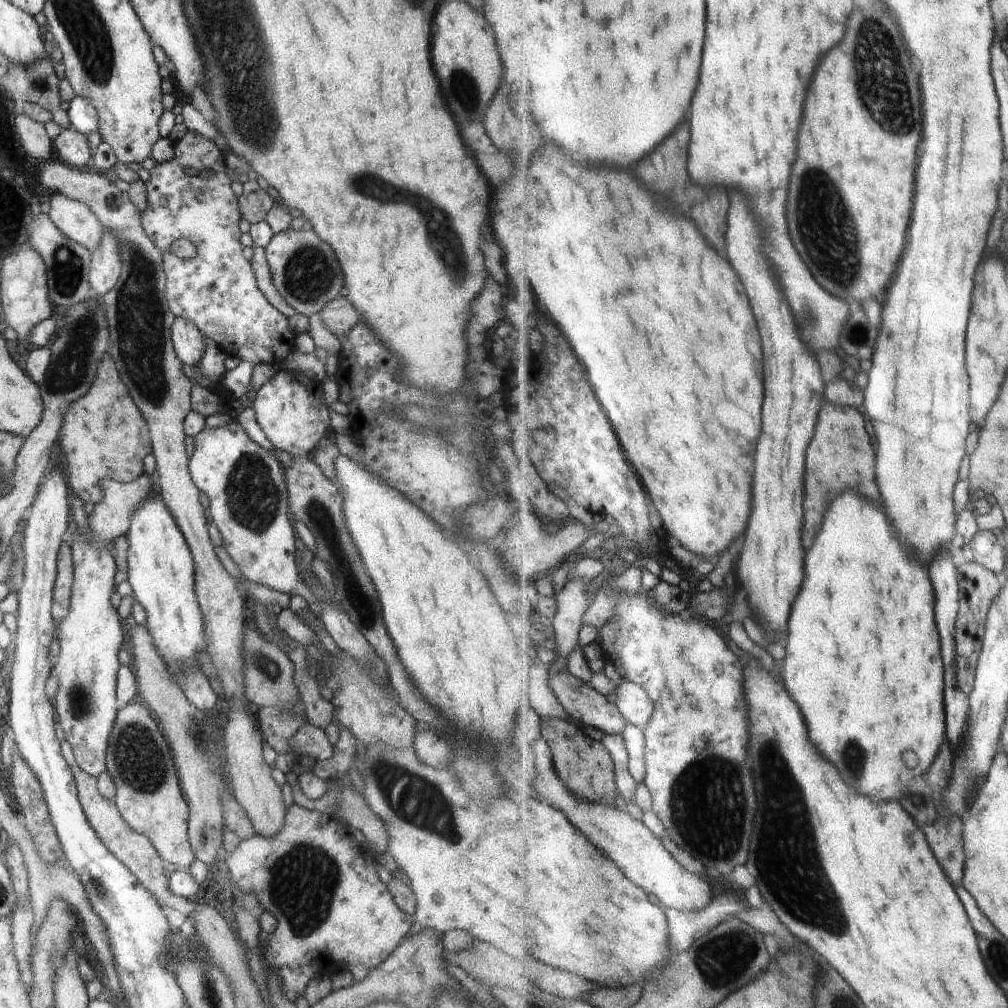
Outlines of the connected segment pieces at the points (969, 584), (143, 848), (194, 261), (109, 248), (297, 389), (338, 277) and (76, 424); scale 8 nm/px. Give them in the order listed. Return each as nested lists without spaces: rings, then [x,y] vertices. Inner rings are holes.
[[[976,560],[962,564],[958,567],[959,585],[961,588],[961,609],[957,620],[958,658],[957,667],[959,674],[959,687],[971,695],[975,691],[979,660],[984,646],[984,638],[987,633],[987,620],[989,612],[1003,586],[997,572],[984,566]]]
[[[62,738],[59,741],[61,746],[61,755],[69,764],[69,769],[73,774],[76,786],[77,797],[80,801],[82,810],[84,811],[88,824],[94,829],[94,832],[100,837],[100,840],[106,845],[106,848],[114,855],[136,878],[140,884],[152,893],[158,904],[164,907],[164,900],[171,894],[168,886],[168,871],[165,869],[165,860],[158,854],[154,845],[146,838],[146,836],[132,830],[118,812],[115,802],[100,795],[97,782],[94,777],[86,774],[76,762],[73,750]]]
[[[188,130],[186,131],[184,137],[178,141],[175,141],[175,155],[171,161],[160,163],[155,166],[155,168],[149,170],[150,180],[145,184],[145,189],[147,192],[147,207],[140,213],[141,223],[143,231],[148,238],[152,240],[154,244],[163,252],[163,267],[166,275],[165,282],[165,291],[166,298],[169,309],[172,311],[175,317],[180,317],[186,320],[189,320],[200,330],[204,337],[211,338],[218,344],[218,346],[225,352],[228,353],[229,356],[238,356],[242,361],[248,361],[252,365],[256,364],[265,364],[265,365],[274,365],[278,367],[278,365],[282,366],[282,362],[284,362],[285,358],[294,350],[295,347],[295,338],[296,334],[293,332],[290,324],[288,323],[287,316],[284,316],[279,310],[276,310],[262,292],[257,287],[257,280],[255,279],[254,271],[252,270],[251,262],[248,261],[244,254],[242,253],[242,249],[244,246],[240,243],[240,227],[238,227],[238,222],[241,216],[241,212],[239,209],[239,202],[237,197],[234,195],[234,192],[230,188],[230,184],[232,184],[233,180],[230,178],[229,174],[226,172],[227,166],[225,165],[225,157],[222,156],[220,150],[216,147],[216,143],[213,140],[207,139],[203,135],[196,133],[196,131]],[[200,170],[212,170],[212,176],[210,178],[200,178],[196,172],[200,172]],[[178,239],[186,239],[192,242],[197,250],[197,255],[191,259],[183,259],[175,254],[172,254],[169,251],[169,246],[172,246],[173,242],[176,242]]]
[[[104,229],[100,246],[91,252],[88,273],[92,293],[102,298],[117,283],[121,273],[119,244],[113,233]]]
[[[277,371],[253,394],[251,408],[266,438],[272,442],[274,452],[286,450],[288,454],[311,456],[318,441],[331,430],[329,407],[324,402],[322,381],[309,379],[298,372]]]
[[[289,228],[272,237],[265,248],[265,257],[272,282],[280,296],[300,314],[310,316],[320,312],[342,290],[342,270],[328,244],[324,244],[312,230]]]
[[[108,352],[101,354],[95,377],[87,393],[72,401],[63,412],[58,440],[60,440],[60,446],[66,456],[68,474],[66,479],[71,494],[81,498],[84,504],[100,502],[103,499],[102,481],[129,483],[144,473],[142,460],[151,453],[149,426],[129,395],[127,386],[122,382],[117,371],[116,363]]]

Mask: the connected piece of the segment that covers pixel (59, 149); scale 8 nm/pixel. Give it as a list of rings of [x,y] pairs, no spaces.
[[[62,129],[54,138],[53,152],[56,158],[68,166],[85,169],[93,157],[87,137],[76,129]]]

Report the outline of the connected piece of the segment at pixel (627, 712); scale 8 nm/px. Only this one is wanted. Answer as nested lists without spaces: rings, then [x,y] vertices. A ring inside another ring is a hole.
[[[624,682],[617,688],[617,705],[624,712],[624,716],[634,722],[636,726],[646,729],[652,722],[655,715],[655,702],[652,702],[650,694],[646,692],[644,686]]]

